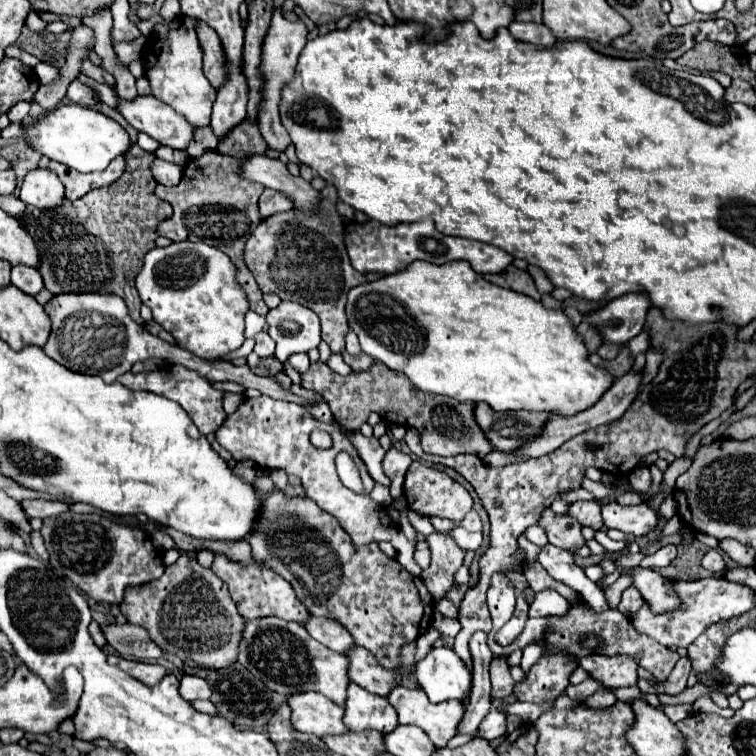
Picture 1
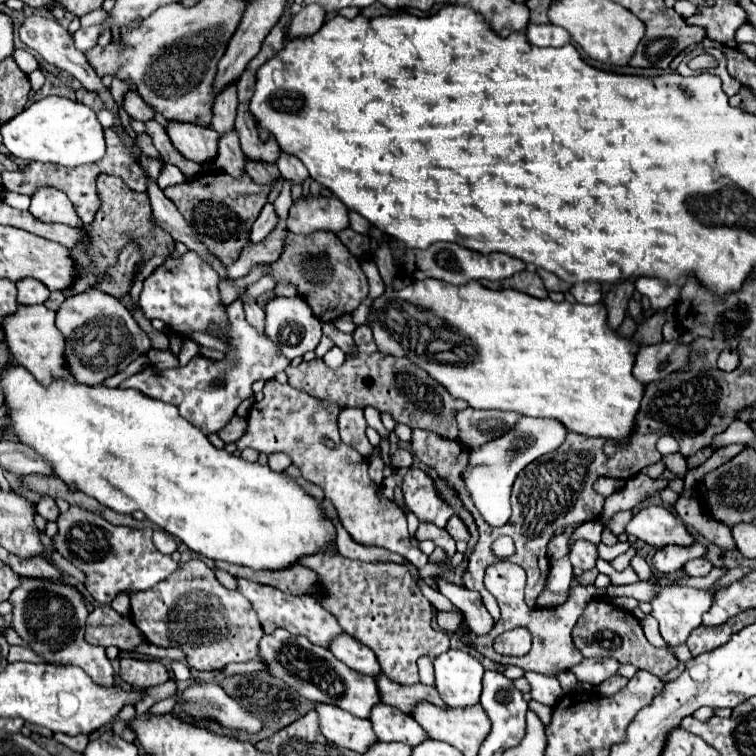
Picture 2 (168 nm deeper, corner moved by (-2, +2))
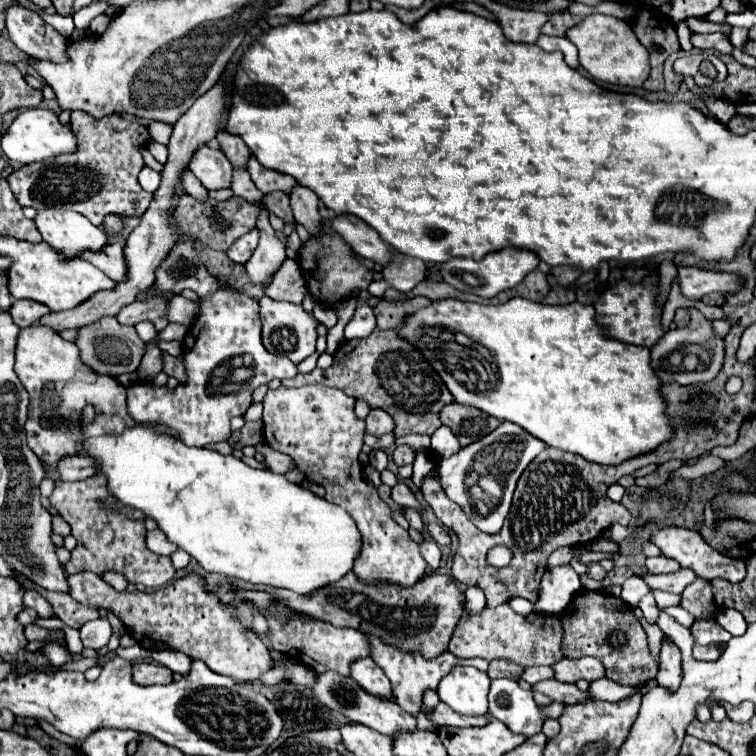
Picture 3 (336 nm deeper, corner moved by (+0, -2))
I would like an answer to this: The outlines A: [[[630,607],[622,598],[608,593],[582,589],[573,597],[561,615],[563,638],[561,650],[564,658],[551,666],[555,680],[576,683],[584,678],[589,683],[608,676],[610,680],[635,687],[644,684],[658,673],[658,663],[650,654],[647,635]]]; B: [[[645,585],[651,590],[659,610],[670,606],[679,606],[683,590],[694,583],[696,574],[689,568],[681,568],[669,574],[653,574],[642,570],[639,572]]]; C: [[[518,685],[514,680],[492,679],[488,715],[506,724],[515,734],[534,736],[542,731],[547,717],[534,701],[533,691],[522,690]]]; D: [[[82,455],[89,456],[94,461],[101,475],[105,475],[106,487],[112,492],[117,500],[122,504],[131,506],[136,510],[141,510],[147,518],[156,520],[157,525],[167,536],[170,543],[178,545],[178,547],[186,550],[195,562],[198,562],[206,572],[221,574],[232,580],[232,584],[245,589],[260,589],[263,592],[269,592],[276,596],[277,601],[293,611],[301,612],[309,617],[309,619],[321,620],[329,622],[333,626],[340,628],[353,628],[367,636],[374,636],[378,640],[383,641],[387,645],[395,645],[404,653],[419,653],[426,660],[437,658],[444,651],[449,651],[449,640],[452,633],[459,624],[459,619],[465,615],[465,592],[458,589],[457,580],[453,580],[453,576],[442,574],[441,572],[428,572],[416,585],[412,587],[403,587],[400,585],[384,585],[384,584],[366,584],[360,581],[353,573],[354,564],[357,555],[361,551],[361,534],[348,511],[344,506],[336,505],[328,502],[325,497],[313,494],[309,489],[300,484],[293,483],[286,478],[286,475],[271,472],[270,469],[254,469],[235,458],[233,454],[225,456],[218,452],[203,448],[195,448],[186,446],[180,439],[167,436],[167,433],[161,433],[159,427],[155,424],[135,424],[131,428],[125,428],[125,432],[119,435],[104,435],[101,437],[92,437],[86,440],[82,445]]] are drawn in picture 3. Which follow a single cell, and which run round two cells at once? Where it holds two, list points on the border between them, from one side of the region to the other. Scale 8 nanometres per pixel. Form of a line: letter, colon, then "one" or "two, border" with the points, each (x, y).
A: two, border (564, 657), (594, 656), (603, 666), (606, 675)
B: two, border (651, 591), (662, 590), (681, 595)
C: one
D: two, border (352, 572), (325, 584), (309, 595), (236, 578), (232, 580)

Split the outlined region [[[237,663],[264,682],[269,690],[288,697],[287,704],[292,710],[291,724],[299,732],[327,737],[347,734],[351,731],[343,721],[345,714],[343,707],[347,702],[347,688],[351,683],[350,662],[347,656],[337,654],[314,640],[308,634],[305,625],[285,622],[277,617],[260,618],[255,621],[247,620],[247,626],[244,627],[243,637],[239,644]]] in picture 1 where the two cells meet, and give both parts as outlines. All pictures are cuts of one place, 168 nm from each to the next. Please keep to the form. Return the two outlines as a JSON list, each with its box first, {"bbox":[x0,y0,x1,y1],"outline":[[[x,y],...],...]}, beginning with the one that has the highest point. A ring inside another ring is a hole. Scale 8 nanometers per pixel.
[{"bbox":[237,617,351,707],"outline":[[[277,617],[247,620],[237,663],[264,682],[269,690],[285,694],[285,697],[298,693],[318,693],[340,707],[347,702],[347,688],[351,683],[347,656],[337,654],[314,640],[305,625],[285,622]]]},{"bbox":[287,693,351,737],"outline":[[[298,693],[288,697],[287,704],[292,710],[291,724],[299,732],[327,737],[351,731],[343,721],[344,708],[322,694]]]}]

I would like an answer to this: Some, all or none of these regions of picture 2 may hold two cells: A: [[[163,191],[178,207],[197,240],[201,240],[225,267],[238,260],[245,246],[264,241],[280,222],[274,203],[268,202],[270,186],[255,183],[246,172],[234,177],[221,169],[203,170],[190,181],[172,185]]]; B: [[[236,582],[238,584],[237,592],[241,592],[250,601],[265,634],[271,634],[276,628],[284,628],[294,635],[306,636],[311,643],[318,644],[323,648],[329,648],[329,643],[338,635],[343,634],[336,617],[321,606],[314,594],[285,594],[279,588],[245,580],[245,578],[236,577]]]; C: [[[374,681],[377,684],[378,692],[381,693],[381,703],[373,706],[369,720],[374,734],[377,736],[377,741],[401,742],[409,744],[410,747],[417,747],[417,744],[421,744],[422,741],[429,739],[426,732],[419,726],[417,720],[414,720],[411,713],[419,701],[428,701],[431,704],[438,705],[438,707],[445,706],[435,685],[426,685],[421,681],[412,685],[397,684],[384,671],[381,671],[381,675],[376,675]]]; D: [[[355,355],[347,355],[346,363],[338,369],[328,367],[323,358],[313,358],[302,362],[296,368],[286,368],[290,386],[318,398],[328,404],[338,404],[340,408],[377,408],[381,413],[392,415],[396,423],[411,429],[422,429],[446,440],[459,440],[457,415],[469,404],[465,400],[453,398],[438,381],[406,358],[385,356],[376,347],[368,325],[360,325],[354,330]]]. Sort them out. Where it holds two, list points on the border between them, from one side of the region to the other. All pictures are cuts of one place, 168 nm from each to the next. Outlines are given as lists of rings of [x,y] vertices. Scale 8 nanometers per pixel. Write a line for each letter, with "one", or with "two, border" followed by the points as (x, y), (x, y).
A: two, border (267, 201), (249, 229), (249, 240), (252, 243)
B: one
C: two, border (381, 703), (384, 702), (397, 707), (410, 715)
D: one

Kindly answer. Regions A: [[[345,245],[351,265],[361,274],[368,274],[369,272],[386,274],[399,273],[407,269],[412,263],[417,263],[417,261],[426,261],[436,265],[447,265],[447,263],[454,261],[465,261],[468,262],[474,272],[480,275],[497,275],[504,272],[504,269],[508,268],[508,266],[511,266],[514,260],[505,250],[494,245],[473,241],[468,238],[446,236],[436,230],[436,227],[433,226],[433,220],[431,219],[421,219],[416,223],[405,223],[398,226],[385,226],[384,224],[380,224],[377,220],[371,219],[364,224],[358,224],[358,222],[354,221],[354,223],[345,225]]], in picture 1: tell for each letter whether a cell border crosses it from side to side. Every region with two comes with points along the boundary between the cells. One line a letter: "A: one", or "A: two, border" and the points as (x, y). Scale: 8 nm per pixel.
A: one

